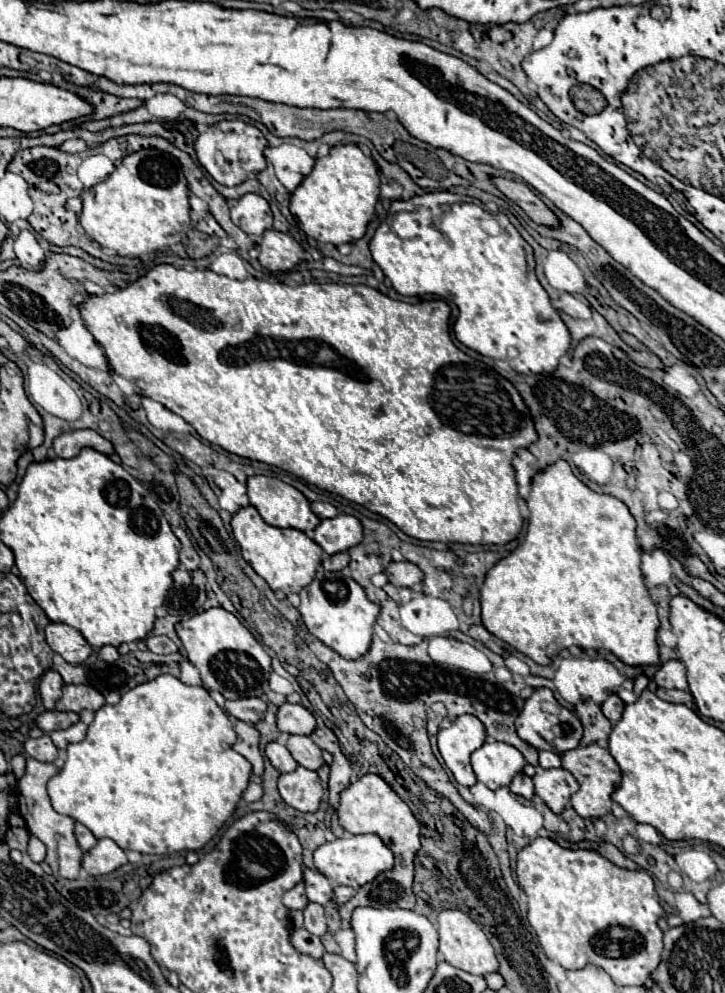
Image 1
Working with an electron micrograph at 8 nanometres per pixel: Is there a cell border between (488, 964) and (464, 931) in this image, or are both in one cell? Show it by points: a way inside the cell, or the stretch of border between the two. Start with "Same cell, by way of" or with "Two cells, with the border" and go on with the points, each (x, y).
Same cell, by way of (488, 963), (467, 949)

